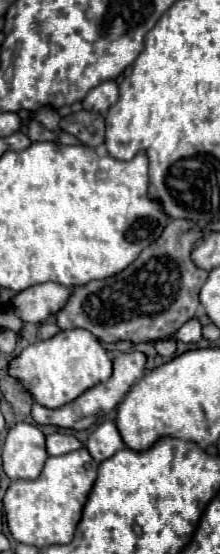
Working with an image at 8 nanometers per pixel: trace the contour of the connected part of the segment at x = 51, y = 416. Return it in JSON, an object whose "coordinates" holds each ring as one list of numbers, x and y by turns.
{"coordinates":[[143,352,117,354,113,358,113,374,111,374,111,378,107,382,101,382,95,388,89,388,87,392,83,392,71,404,65,404,65,406,55,408,55,410,49,410,49,408,35,402,33,404,33,420,37,424,53,424,53,426,59,426,59,428,69,428,69,430,87,430,91,424,103,420,111,410,115,410,121,404,121,400,125,398,129,388,143,378,145,364,147,364,147,356]]}

